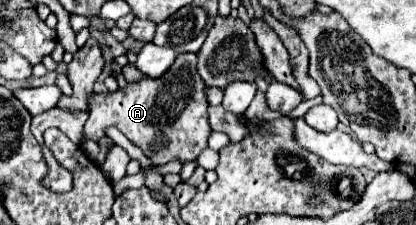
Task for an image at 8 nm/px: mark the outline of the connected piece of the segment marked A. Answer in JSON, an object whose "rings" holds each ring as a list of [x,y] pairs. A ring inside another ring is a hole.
{"rings":[[[182,53],[176,57],[172,69],[164,77],[130,83],[126,89],[118,89],[108,95],[94,93],[90,97],[90,117],[84,125],[82,139],[98,141],[108,125],[116,125],[134,145],[138,145],[154,167],[178,157],[184,163],[198,159],[200,151],[208,147],[212,133],[208,125],[208,101],[204,95],[204,81],[196,71],[196,55]]]}

